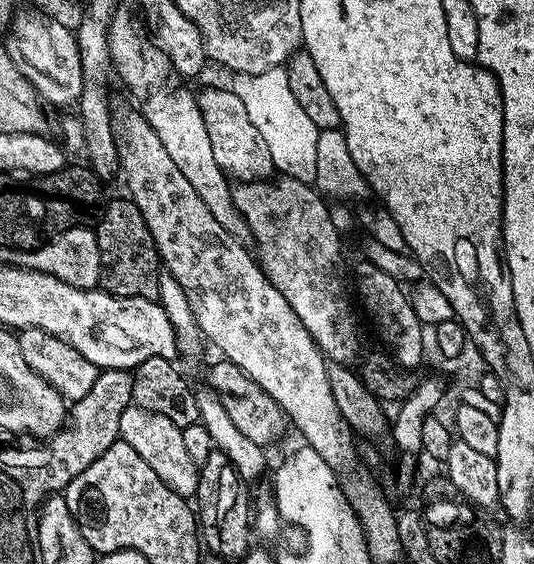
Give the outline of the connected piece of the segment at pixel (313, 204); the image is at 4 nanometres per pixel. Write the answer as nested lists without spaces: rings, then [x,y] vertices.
[[[284,177],[274,178],[272,181],[258,181],[256,183],[238,182],[233,190],[233,203],[237,207],[237,211],[245,218],[246,225],[249,226],[249,235],[253,243],[257,246],[255,250],[255,259],[259,264],[266,277],[269,279],[269,284],[278,291],[287,301],[287,305],[291,305],[291,309],[295,313],[295,317],[301,323],[303,330],[313,339],[313,344],[317,350],[321,352],[326,360],[332,361],[337,365],[352,364],[352,359],[358,358],[357,355],[357,319],[353,316],[353,307],[345,300],[345,279],[341,276],[341,243],[337,240],[337,227],[333,224],[333,219],[329,216],[329,211],[325,208],[326,200],[312,186],[307,186],[297,182],[295,179],[286,179]]]

